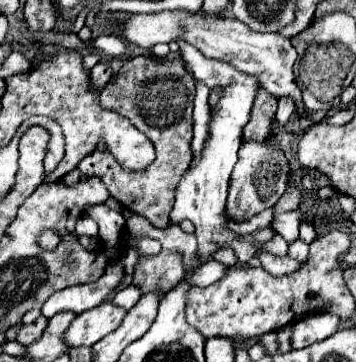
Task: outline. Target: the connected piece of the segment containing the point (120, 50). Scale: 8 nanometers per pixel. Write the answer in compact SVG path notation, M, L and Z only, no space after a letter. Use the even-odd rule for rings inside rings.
M100 35L96 39L92 39L94 47L102 51L102 55L106 55L108 59L112 57L122 57L126 55L130 49L128 49L128 43L116 35Z

